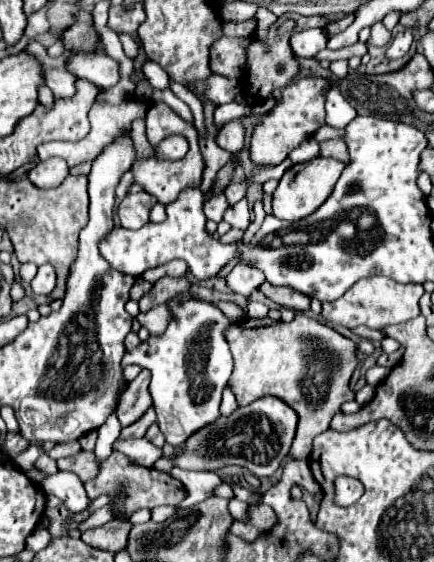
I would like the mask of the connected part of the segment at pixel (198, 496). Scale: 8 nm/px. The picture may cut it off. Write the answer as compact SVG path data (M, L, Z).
M174 466L170 474L176 480L182 480L182 484L188 490L186 499L176 506L179 510L191 508L195 504L198 504L198 502L204 502L204 500L212 498L214 496L214 490L222 484L222 478L216 472L211 471L188 471Z

